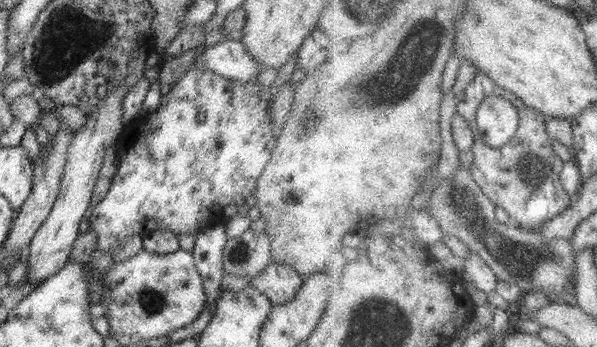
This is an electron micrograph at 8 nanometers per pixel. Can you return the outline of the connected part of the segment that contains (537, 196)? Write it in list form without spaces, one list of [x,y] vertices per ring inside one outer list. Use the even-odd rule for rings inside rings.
[[[478,70],[476,80],[459,101],[459,112],[466,117],[476,133],[476,146],[473,150],[475,161],[471,167],[475,179],[485,193],[511,216],[512,222],[524,229],[544,227],[549,220],[554,220],[575,202],[564,186],[561,174],[565,169],[564,161],[558,152],[557,142],[547,128],[548,116],[528,106],[522,98],[496,85],[494,79]],[[492,95],[503,96],[517,104],[521,112],[521,127],[514,141],[503,148],[493,148],[486,144],[479,127],[479,110],[486,98]]]

